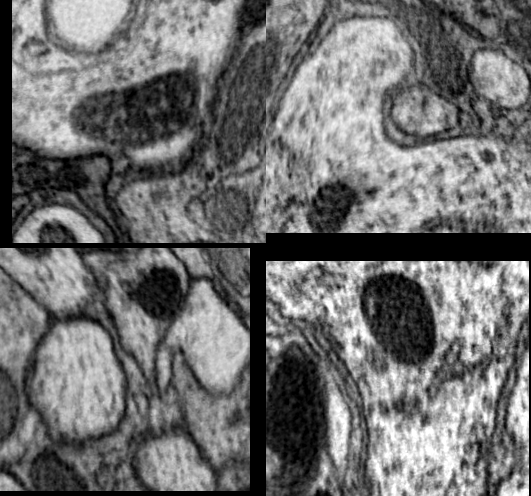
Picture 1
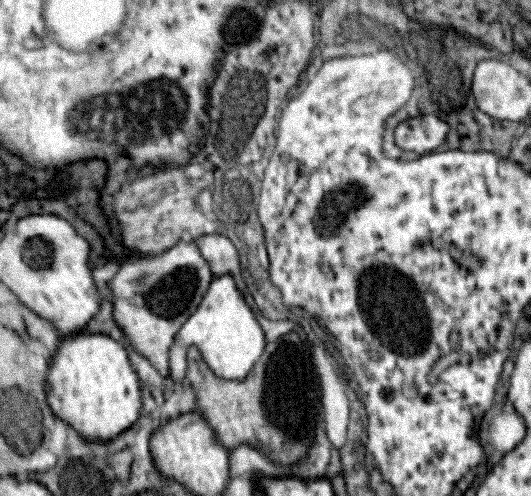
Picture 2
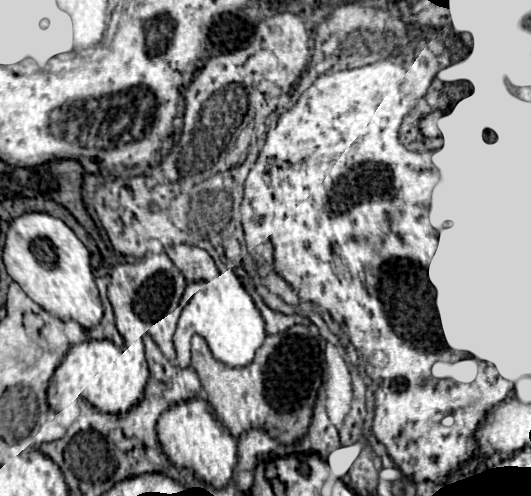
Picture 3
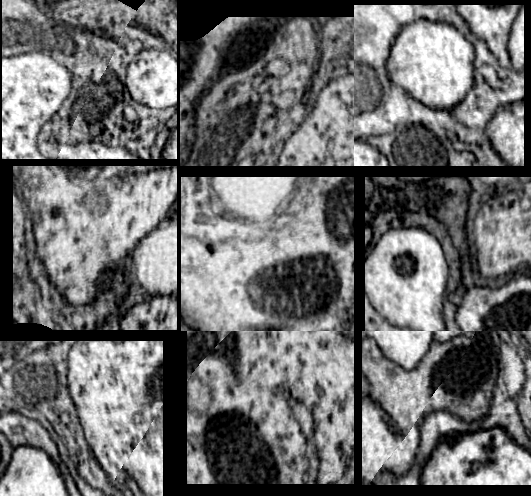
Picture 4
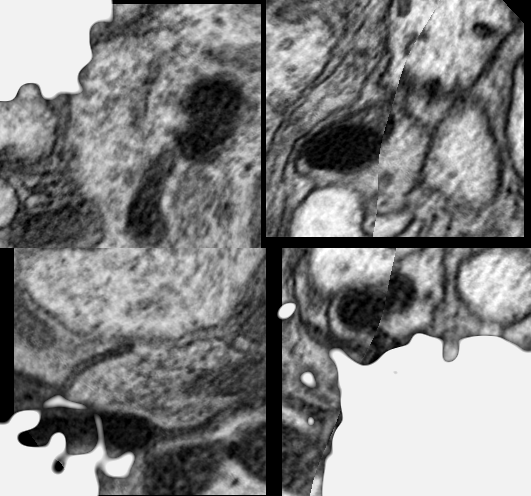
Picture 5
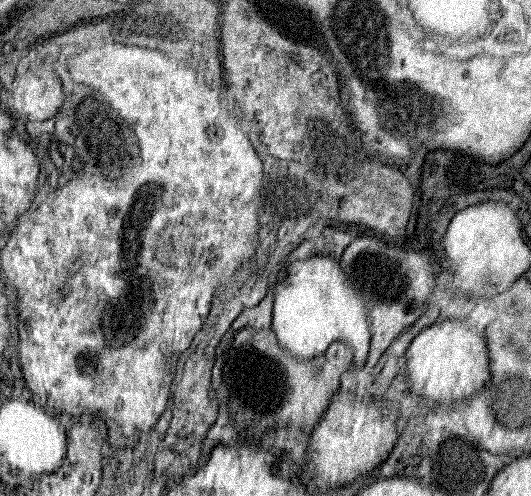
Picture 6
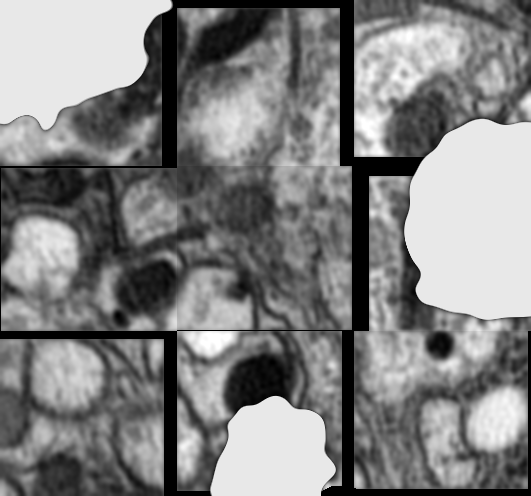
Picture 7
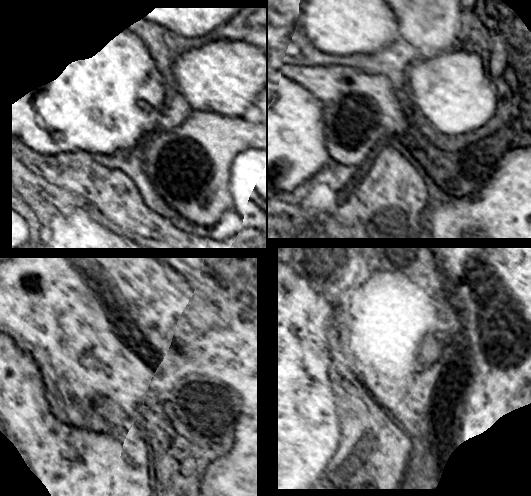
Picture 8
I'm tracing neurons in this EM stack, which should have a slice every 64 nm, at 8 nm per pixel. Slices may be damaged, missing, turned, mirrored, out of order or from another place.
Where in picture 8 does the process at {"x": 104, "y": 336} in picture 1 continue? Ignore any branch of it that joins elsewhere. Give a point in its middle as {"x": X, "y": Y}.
{"x": 347, "y": 15}

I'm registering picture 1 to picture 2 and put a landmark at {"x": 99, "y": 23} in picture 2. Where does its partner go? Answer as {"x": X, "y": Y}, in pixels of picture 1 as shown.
{"x": 104, "y": 24}

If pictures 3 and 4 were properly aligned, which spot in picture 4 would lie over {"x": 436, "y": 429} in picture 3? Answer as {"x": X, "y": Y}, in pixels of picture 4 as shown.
{"x": 93, "y": 266}

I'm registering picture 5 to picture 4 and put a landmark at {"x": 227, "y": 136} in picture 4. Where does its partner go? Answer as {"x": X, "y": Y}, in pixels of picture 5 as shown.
{"x": 205, "y": 385}

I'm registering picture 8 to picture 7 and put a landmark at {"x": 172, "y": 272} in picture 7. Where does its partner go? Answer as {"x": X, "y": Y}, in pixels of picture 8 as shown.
{"x": 338, "y": 144}

